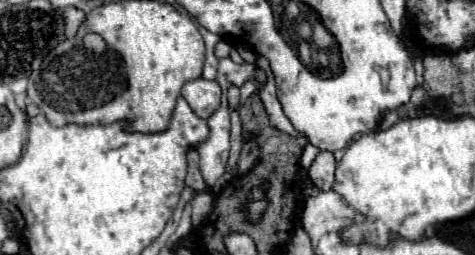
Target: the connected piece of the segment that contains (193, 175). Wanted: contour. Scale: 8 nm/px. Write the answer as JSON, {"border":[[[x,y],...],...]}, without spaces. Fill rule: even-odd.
{"border":[[[192,148],[192,150],[188,152],[188,176],[186,176],[186,186],[190,186],[190,188],[196,190],[196,192],[208,190],[202,174],[200,174],[200,170],[198,170],[198,150],[196,150],[196,148]]]}

